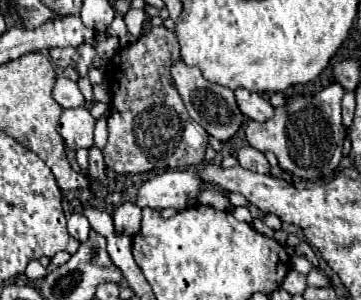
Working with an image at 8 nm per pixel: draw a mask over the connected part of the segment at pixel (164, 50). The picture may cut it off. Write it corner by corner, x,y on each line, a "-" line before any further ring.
153,26
149,32
141,34
141,38
121,50
115,52
111,58
111,64
107,66
107,82
111,88
111,112
115,116
107,116
107,130
109,130
109,142
103,148
105,166
117,174
139,174
149,170
177,170
187,166
197,166
203,162
205,146
199,150
187,148
183,142
183,122
189,120
189,114
185,110
185,104
171,80
171,64
181,58
179,42
175,32
167,30
165,26

